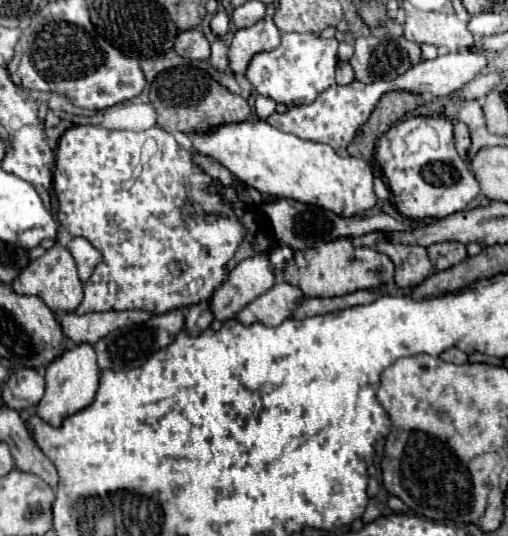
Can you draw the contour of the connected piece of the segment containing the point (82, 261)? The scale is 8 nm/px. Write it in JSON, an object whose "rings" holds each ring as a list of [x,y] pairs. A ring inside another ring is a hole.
{"rings":[[[72,238],[72,240],[66,244],[66,248],[70,250],[72,258],[76,260],[80,280],[86,282],[86,280],[92,276],[96,264],[102,260],[102,254],[100,254],[90,242],[82,242],[82,238]]]}

